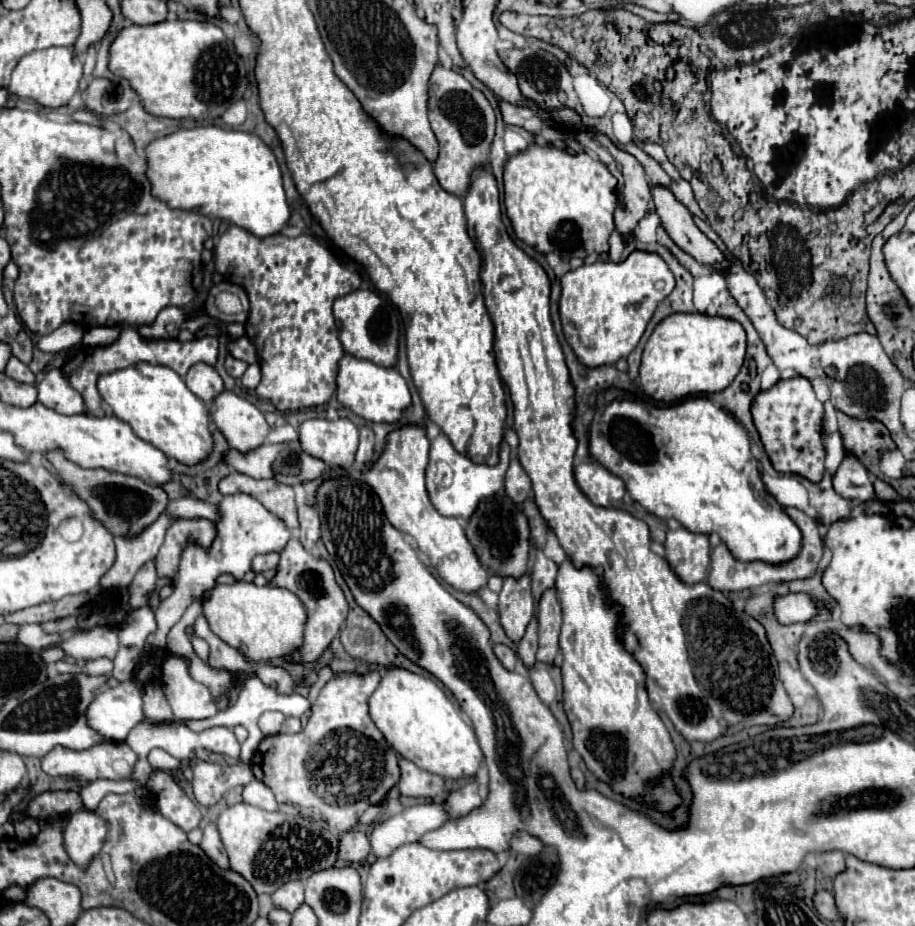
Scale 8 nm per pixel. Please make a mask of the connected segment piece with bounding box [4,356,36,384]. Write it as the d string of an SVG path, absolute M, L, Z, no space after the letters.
M12 356L12 360L8 360L8 368L4 370L4 374L18 380L18 382L26 382L26 384L36 382L36 376L30 372L30 368L24 362L20 362L18 358L14 358L14 356Z

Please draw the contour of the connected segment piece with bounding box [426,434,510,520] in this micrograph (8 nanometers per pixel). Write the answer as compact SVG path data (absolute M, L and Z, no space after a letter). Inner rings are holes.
M440 434L430 444L430 460L428 460L428 468L426 468L426 488L428 488L428 494L430 494L430 502L444 516L456 516L456 518L468 520L482 498L490 498L492 494L498 494L498 492L504 490L504 474L506 474L506 468L508 468L508 456L510 456L510 448L508 448L506 442L502 442L498 466L476 466L466 456L456 452L452 448L450 440L444 434ZM440 460L446 462L454 470L454 480L452 480L450 486L438 486L434 482L436 462L440 462Z

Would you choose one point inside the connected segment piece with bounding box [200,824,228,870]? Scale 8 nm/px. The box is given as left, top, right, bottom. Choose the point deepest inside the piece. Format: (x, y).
(211, 844)

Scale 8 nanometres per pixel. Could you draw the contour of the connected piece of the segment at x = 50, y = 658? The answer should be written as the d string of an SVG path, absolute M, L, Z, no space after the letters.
M54 646L54 648L44 648L44 650L40 650L40 656L42 656L42 660L46 662L46 664L54 664L54 662L58 662L58 660L62 660L64 656L66 656L66 652L62 650L62 648L58 648L58 646Z

